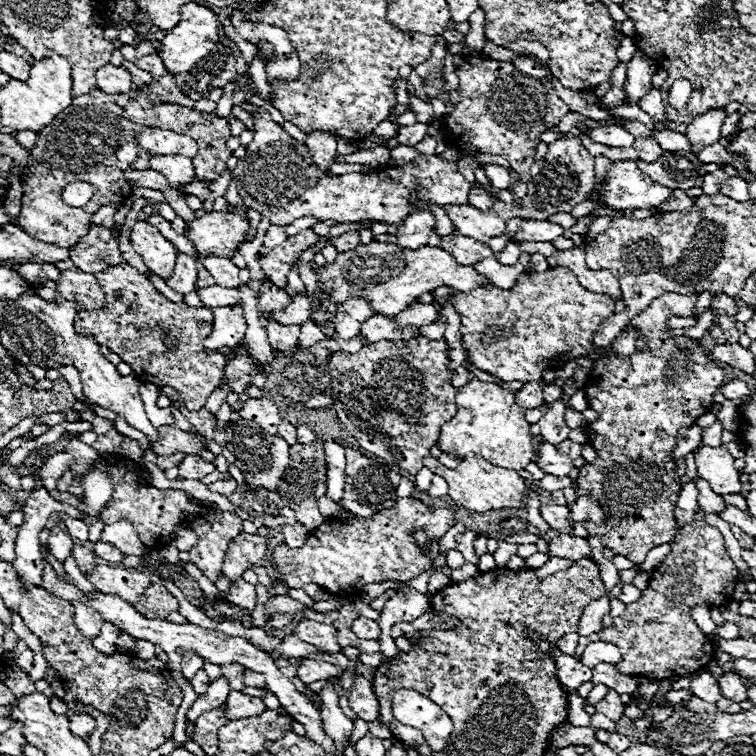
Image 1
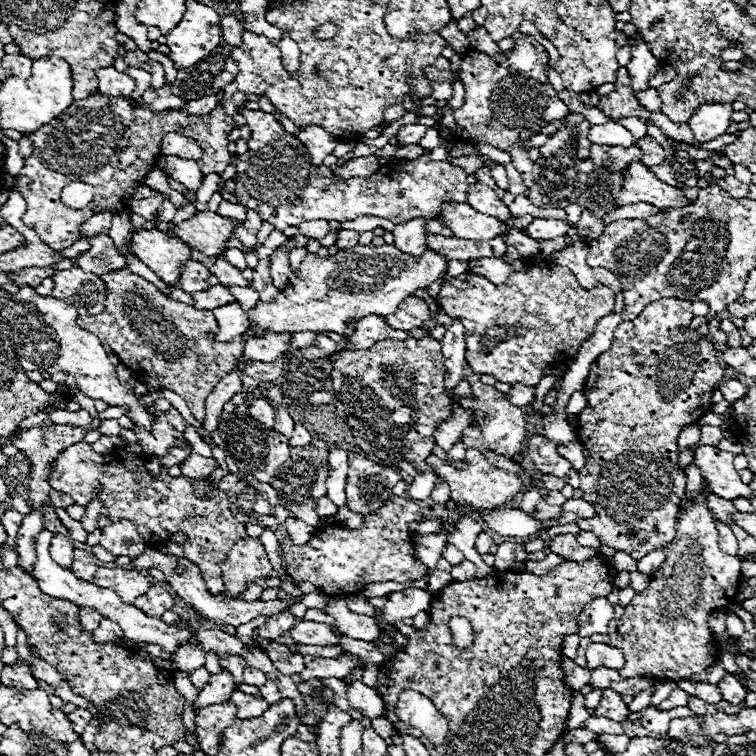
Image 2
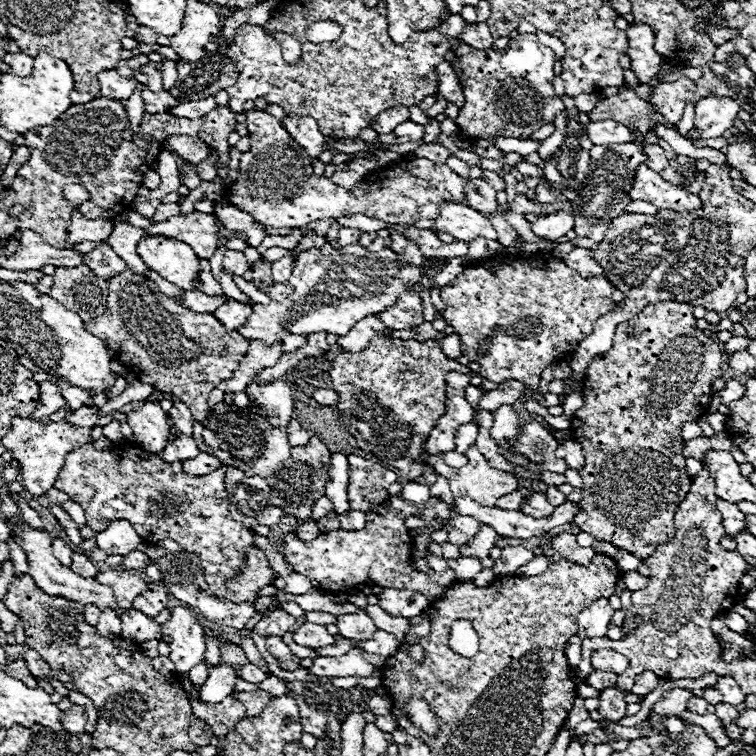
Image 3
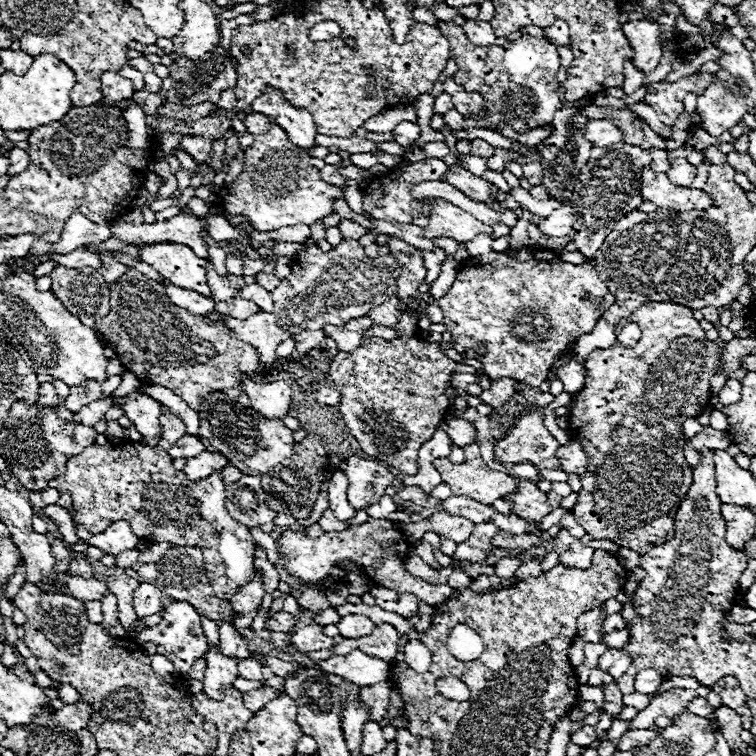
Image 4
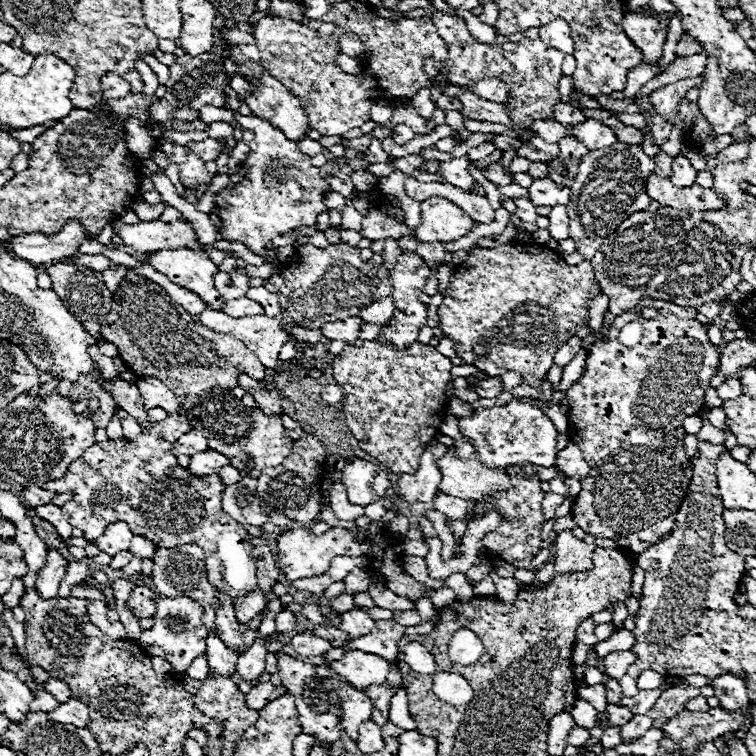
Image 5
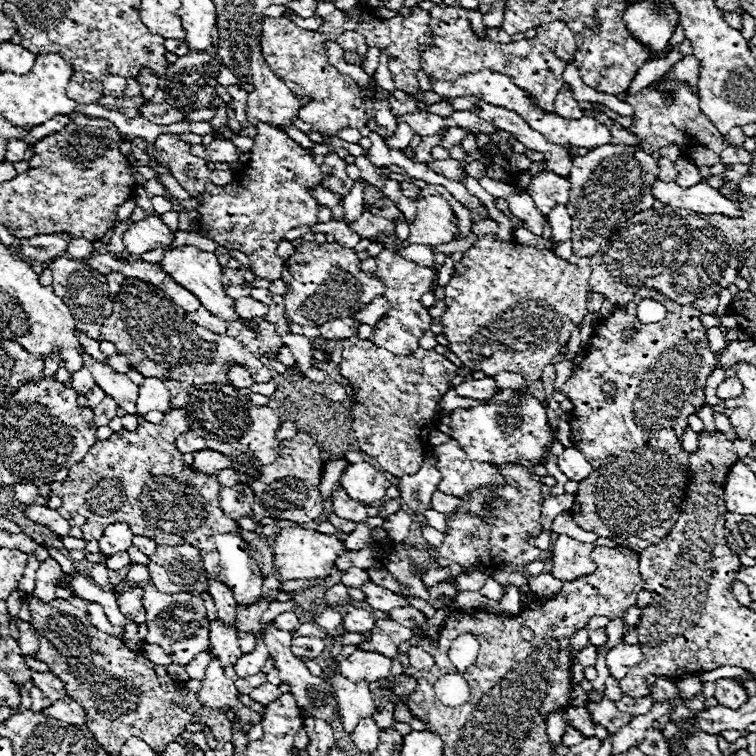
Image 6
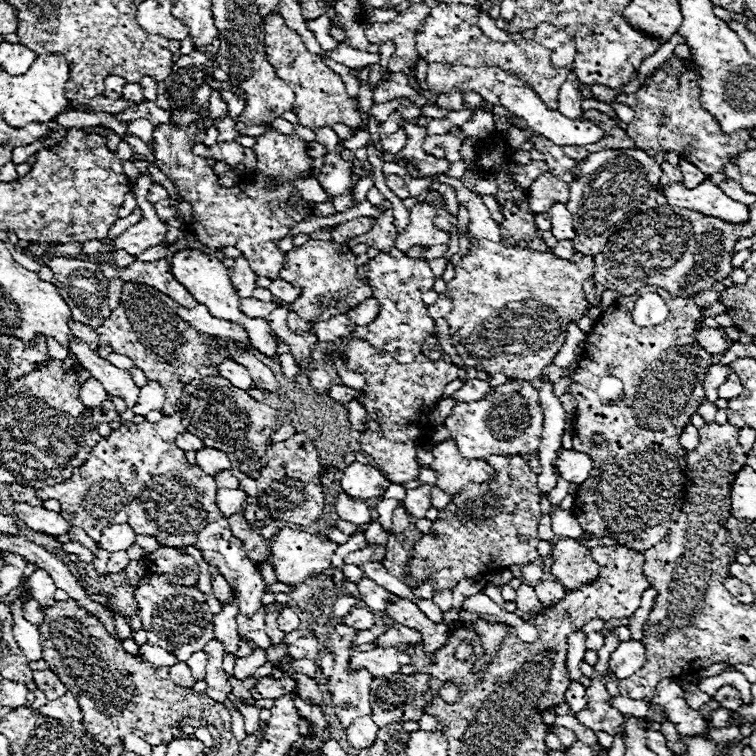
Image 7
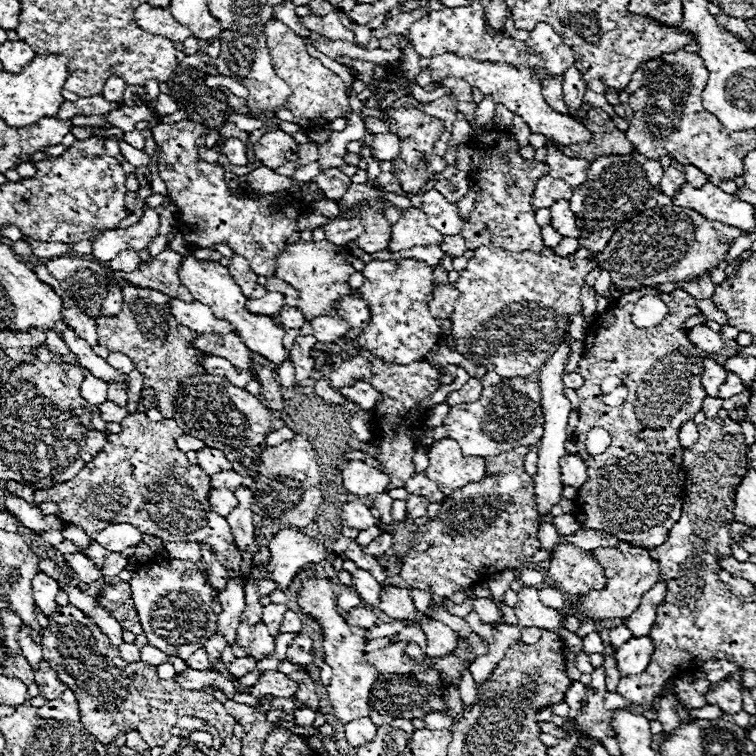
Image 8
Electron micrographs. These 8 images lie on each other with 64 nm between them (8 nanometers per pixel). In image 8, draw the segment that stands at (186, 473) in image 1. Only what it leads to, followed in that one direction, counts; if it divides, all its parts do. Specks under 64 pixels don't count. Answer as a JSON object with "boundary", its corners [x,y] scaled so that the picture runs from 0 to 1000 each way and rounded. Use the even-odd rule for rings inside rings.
{"boundary":[[[267,593],[262,595],[262,616],[267,616],[267,622],[272,627],[286,627],[294,622],[307,622],[304,608],[286,593]]]}

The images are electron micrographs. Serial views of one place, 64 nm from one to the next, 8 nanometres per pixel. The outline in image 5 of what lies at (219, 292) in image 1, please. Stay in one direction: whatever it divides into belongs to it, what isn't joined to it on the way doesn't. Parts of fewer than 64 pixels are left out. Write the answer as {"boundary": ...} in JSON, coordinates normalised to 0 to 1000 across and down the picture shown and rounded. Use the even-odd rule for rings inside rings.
{"boundary":[[[188,347],[188,352],[183,352],[183,354],[175,354],[180,362],[188,362],[190,368],[198,368],[201,373],[206,373],[209,378],[214,378],[217,384],[220,384],[220,389],[235,402],[235,405],[241,405],[249,415],[265,415],[270,407],[275,407],[265,394],[262,394],[262,389],[257,389],[257,386],[251,386],[251,384],[246,384],[246,381],[241,381],[241,378],[235,378],[235,376],[230,376],[230,373],[225,373],[214,360],[209,360],[209,357],[204,357],[196,347]]]}

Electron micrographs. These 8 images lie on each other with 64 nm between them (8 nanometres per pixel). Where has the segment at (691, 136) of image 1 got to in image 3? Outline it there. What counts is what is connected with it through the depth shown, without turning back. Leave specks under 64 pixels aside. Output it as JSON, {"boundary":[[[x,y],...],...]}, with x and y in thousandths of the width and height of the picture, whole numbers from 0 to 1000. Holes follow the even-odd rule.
{"boundary":[[[934,127],[921,135],[921,156],[918,167],[929,175],[929,183],[950,183],[963,169],[968,169],[971,159],[981,140],[989,138],[989,130],[963,130],[963,127]]]}

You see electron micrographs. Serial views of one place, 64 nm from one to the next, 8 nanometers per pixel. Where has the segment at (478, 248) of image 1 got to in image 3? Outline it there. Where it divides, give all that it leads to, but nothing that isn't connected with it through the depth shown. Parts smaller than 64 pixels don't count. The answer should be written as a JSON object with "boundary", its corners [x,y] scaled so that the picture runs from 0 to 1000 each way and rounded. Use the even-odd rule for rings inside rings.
{"boundary":[[[519,299],[526,307],[532,307],[537,315],[548,317],[553,323],[553,328],[558,331],[561,339],[579,339],[579,341],[606,341],[606,339],[616,339],[619,333],[619,320],[601,320],[598,325],[587,323],[579,317],[579,312],[571,304],[561,304],[561,302],[550,302],[550,299]]]}

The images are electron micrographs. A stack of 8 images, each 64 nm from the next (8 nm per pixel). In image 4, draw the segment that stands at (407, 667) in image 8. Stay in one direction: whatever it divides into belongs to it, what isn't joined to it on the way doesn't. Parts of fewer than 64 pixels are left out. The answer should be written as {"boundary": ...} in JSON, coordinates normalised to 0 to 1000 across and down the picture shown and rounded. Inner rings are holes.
{"boundary":[[[468,860],[458,868],[444,868],[437,873],[426,873],[418,881],[423,889],[437,889],[437,892],[447,892],[450,897],[471,905],[474,910],[481,907],[492,907],[500,902],[511,902],[516,894],[516,878],[487,868],[476,860]]]}

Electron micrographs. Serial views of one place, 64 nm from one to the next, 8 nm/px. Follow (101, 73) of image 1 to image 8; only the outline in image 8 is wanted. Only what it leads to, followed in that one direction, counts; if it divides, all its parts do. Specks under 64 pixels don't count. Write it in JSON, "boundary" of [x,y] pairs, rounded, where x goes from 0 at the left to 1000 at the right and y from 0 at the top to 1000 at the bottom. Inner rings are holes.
{"boundary":[[[143,103],[135,127],[138,127],[143,135],[146,135],[146,132],[148,132],[148,135],[156,135],[156,132],[161,132],[164,116],[167,116],[167,111],[164,111],[161,103]]]}

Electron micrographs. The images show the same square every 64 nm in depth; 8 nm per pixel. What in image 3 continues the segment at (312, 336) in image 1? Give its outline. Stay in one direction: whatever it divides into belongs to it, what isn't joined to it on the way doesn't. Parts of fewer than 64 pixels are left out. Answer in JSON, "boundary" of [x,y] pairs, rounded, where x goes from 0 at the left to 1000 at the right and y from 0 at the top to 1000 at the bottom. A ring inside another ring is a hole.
{"boundary":[[[384,442],[376,447],[373,452],[373,466],[389,466],[392,460],[397,460],[399,455],[405,455],[405,444],[394,444],[394,442]]]}

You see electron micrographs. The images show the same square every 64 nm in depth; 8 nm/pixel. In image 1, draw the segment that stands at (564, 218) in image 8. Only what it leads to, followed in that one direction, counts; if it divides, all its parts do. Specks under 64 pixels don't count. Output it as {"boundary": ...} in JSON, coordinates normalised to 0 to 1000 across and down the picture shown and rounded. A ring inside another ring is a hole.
{"boundary":[[[696,291],[685,307],[680,310],[677,320],[693,317],[693,320],[730,320],[733,315],[743,312],[746,302],[728,291]]]}

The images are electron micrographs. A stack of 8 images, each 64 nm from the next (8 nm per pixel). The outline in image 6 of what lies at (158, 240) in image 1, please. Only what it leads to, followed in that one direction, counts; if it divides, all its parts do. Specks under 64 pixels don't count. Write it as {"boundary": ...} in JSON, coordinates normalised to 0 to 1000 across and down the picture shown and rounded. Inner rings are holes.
{"boundary":[[[243,325],[243,328],[235,328],[235,331],[220,333],[220,339],[212,344],[212,352],[238,378],[246,378],[246,384],[251,384],[267,399],[267,405],[272,405],[272,410],[278,410],[280,415],[288,415],[288,421],[320,423],[312,415],[312,410],[310,410],[310,397],[296,384],[296,376],[294,376],[294,352],[291,352],[291,347],[288,347],[283,333],[267,333],[259,325]]]}

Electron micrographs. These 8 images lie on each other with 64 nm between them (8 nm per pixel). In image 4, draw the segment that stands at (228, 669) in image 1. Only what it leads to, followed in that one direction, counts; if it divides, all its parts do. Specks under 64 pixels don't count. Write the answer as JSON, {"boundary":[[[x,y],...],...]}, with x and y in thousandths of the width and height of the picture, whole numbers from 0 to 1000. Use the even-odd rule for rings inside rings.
{"boundary":[[[288,820],[291,857],[310,870],[325,870],[331,865],[331,847],[325,847],[304,820]]]}

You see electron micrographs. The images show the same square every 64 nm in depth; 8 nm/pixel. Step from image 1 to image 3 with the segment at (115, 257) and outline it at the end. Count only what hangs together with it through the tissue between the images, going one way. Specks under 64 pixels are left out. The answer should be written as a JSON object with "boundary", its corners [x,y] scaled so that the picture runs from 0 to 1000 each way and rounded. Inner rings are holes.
{"boundary":[[[135,320],[119,336],[114,336],[114,349],[119,352],[119,357],[124,362],[130,362],[132,368],[140,368],[140,370],[146,370],[148,365],[153,365],[169,354],[167,347],[153,333],[148,333],[140,320]]]}

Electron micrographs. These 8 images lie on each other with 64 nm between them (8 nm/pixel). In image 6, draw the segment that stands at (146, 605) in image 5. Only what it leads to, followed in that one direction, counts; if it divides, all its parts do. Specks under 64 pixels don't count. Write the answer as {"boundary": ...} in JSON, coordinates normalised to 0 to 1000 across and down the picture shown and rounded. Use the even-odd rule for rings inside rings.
{"boundary":[[[169,775],[159,786],[153,786],[153,796],[156,796],[159,810],[167,817],[172,817],[175,823],[180,823],[183,828],[193,823],[193,810],[185,796],[185,788],[188,788],[188,778],[175,778],[175,775]]]}

